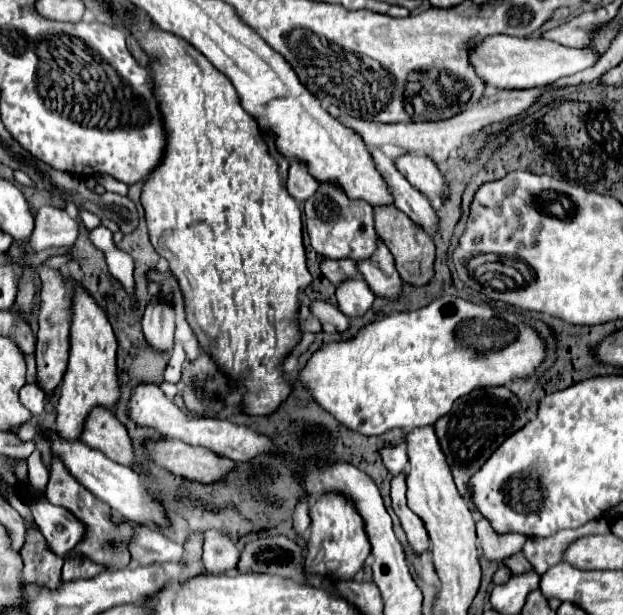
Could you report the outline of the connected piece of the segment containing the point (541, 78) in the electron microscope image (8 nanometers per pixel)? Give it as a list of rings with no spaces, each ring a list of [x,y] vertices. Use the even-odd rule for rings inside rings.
[[[490,36],[476,50],[472,50],[472,64],[476,74],[488,84],[498,88],[536,88],[550,84],[558,78],[576,74],[590,68],[600,60],[600,54],[592,48],[566,48],[556,42],[548,42],[540,36],[514,38],[514,36]]]

